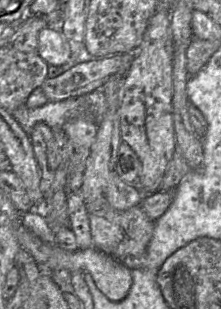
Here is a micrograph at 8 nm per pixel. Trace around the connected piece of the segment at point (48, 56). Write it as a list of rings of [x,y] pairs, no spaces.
[[[47,26],[39,32],[37,52],[48,66],[61,67],[72,60],[70,45],[55,26]]]

